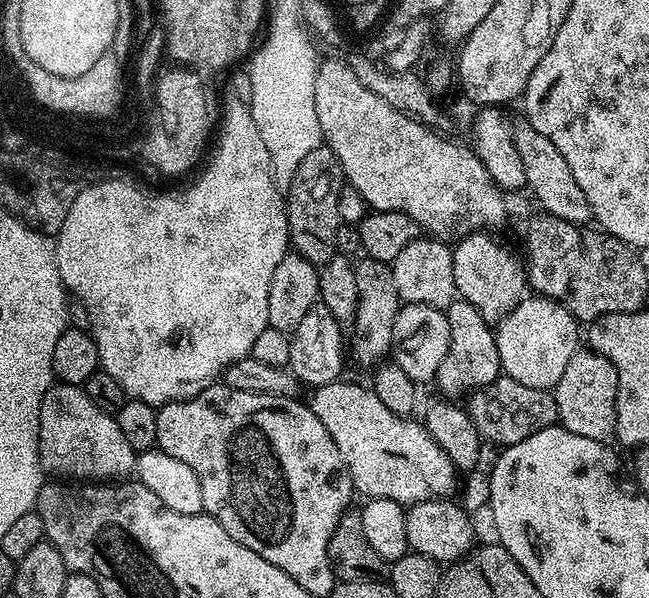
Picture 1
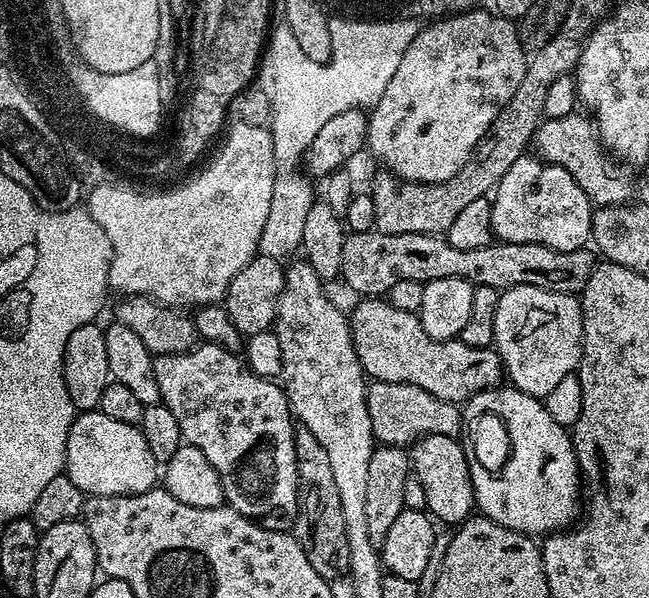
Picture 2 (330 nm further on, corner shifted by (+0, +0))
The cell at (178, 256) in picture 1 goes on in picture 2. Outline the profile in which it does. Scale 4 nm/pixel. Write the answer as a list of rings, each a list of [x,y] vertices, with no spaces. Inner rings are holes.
[[[233,123],[231,127],[223,133],[224,145],[217,150],[216,157],[181,188],[172,188],[169,192],[139,192],[122,182],[115,182],[98,185],[87,193],[86,211],[98,226],[102,226],[106,238],[110,238],[112,257],[108,287],[113,293],[124,292],[120,294],[125,297],[147,296],[157,304],[177,310],[220,304],[234,274],[258,254],[262,226],[266,226],[270,194],[274,194],[276,181],[274,142],[265,126]]]

